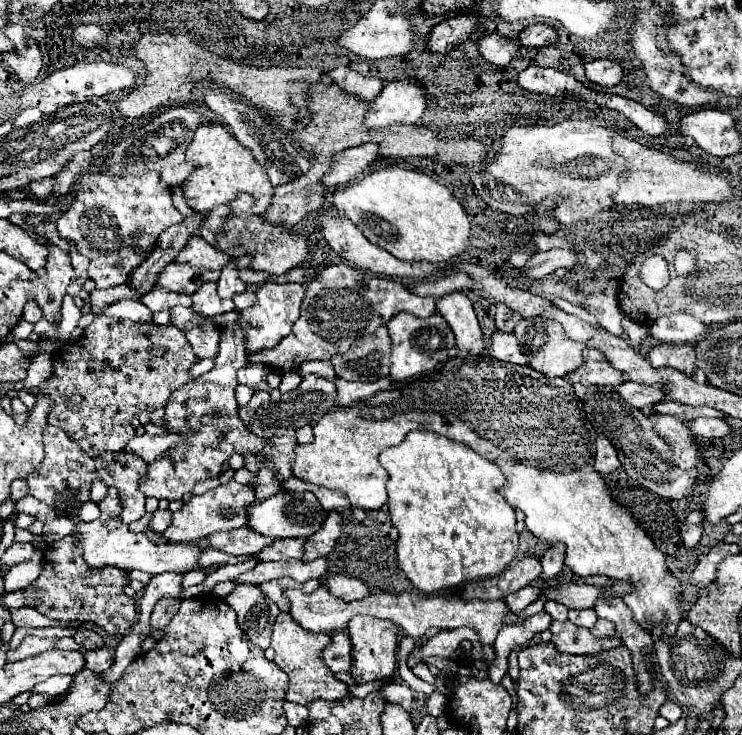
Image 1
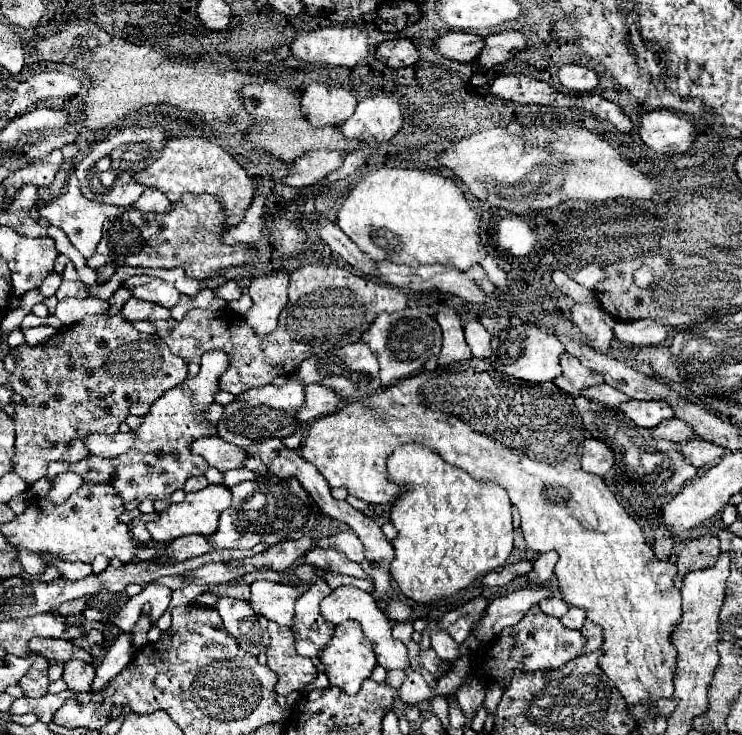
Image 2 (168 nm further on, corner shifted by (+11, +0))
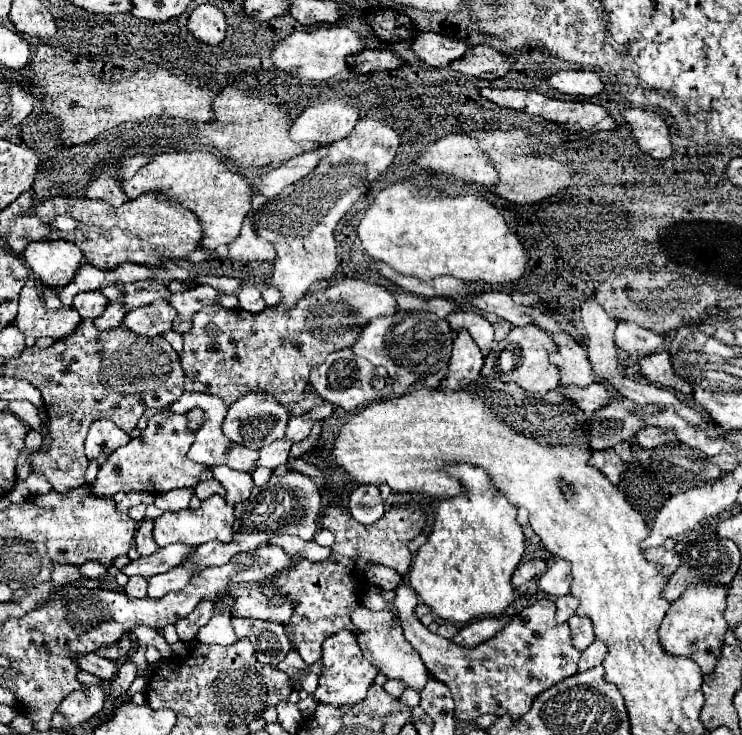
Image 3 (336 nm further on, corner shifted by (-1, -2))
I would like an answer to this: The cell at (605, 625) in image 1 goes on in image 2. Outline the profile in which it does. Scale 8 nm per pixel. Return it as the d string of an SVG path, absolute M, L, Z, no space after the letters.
M584 622L584 626L580 628L580 632L586 636L586 646L584 646L584 652L594 652L594 650L598 650L598 648L602 648L602 630L600 630L600 626L596 626L594 622Z

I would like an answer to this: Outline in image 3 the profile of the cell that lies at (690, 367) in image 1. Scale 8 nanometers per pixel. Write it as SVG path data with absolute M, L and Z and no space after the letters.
M658 350L654 354L640 358L638 366L640 366L640 374L658 386L672 388L672 390L682 392L682 394L692 392L692 386L674 374L672 364L670 364L670 356L666 350Z

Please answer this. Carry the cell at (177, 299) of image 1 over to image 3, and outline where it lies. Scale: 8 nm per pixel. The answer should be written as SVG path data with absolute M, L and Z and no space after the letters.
M156 300L154 304L130 310L124 316L122 326L128 328L130 332L136 332L136 336L154 338L170 330L174 318L176 318L176 310L166 300Z

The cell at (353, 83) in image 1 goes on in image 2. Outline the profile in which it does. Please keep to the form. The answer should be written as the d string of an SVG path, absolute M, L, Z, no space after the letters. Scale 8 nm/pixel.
M310 84L302 94L302 112L312 126L338 126L356 108L356 94L328 84Z

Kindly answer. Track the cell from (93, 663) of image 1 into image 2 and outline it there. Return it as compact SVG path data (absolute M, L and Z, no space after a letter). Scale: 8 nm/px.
M78 660L64 662L64 676L62 678L70 690L90 692L90 684L92 684L94 676L96 676L96 666L90 662L78 662Z

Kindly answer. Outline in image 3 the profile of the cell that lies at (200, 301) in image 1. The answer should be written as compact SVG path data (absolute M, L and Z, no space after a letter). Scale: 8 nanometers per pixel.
M210 285L190 286L184 292L170 294L168 302L177 312L172 330L184 334L190 331L193 324L193 316L200 312L204 306L216 304L220 300L220 292Z

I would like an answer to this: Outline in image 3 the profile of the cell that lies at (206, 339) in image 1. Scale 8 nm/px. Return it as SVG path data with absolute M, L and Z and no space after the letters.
M352 278L334 280L326 290L306 294L290 310L284 310L284 306L278 304L266 308L258 316L252 316L242 308L228 310L222 304L204 306L194 316L192 330L184 334L184 354L180 356L182 370L186 374L184 390L220 396L220 400L224 400L224 404L228 406L248 392L268 392L270 396L276 396L280 404L286 404L294 416L302 416L322 402L322 398L316 396L310 386L312 366L322 364L330 352L350 348L368 320L378 316L392 316L394 312L396 312L396 298L390 290L386 290L384 286L374 286L366 280L352 280Z

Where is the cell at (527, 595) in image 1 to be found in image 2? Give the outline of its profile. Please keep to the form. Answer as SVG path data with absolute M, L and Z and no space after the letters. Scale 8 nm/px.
M482 596L476 598L476 600L470 600L470 602L466 602L464 606L446 612L446 614L438 620L438 626L444 628L444 630L448 630L450 636L452 636L458 644L462 644L462 642L470 636L474 624L480 622L480 618L482 618L482 614L486 612L488 604L490 604L490 602L488 602L486 598L482 598Z

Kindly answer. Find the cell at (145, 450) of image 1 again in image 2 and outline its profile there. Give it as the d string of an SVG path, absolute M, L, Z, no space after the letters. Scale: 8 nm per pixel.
M118 432L114 436L102 436L102 434L90 434L86 438L86 448L90 454L102 456L102 458L116 458L124 452L128 452L128 448L132 448L132 442L136 440L134 432Z

